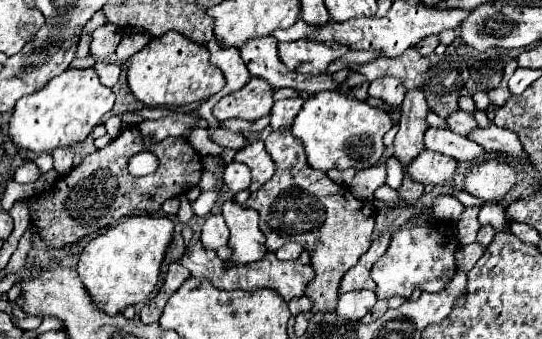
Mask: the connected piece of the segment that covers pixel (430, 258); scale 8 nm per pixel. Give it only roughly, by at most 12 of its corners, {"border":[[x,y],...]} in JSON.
{"border":[[403,226],[371,270],[377,298],[443,290],[455,240]]}

